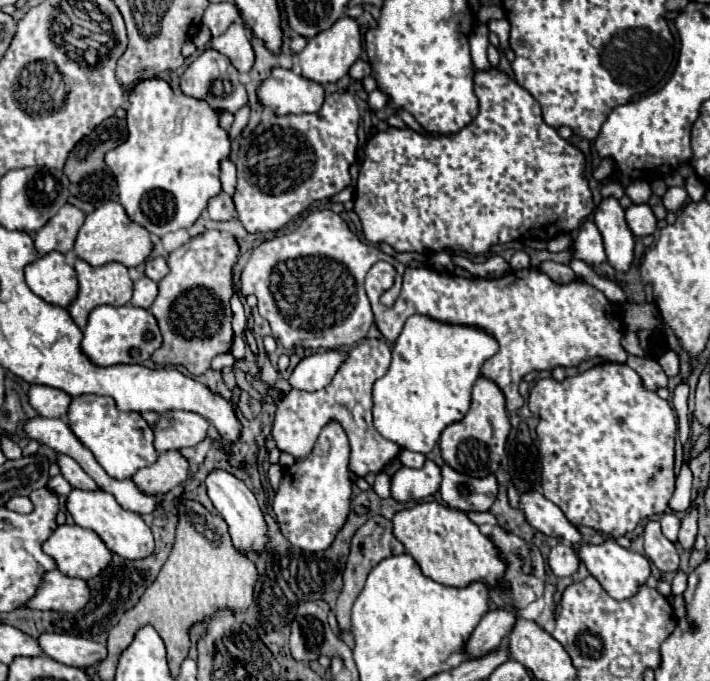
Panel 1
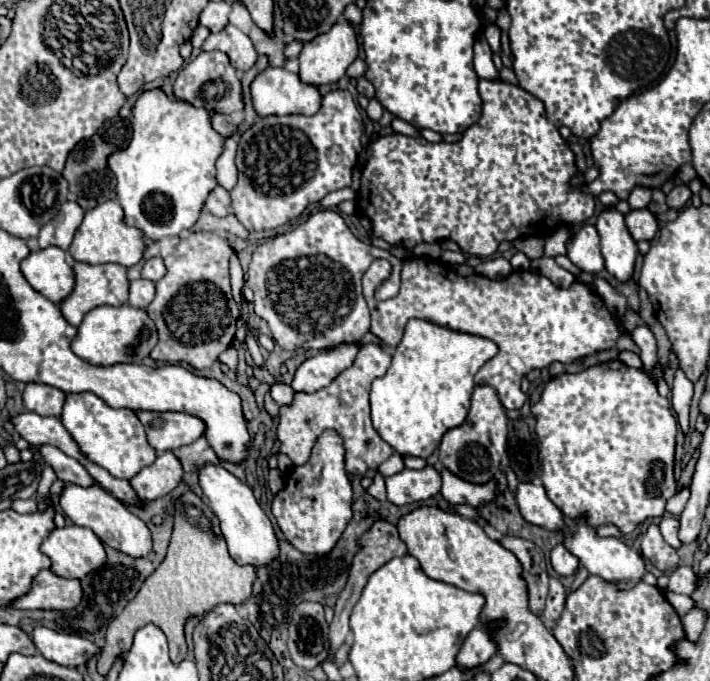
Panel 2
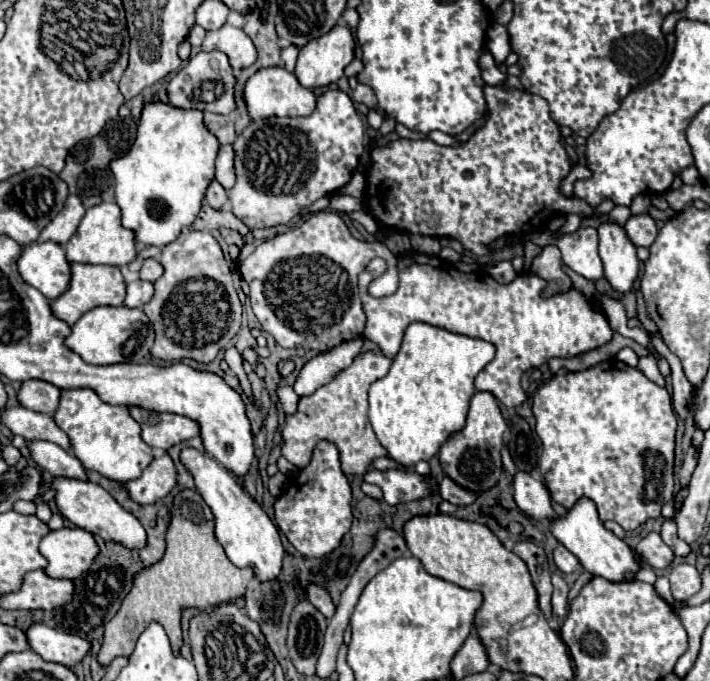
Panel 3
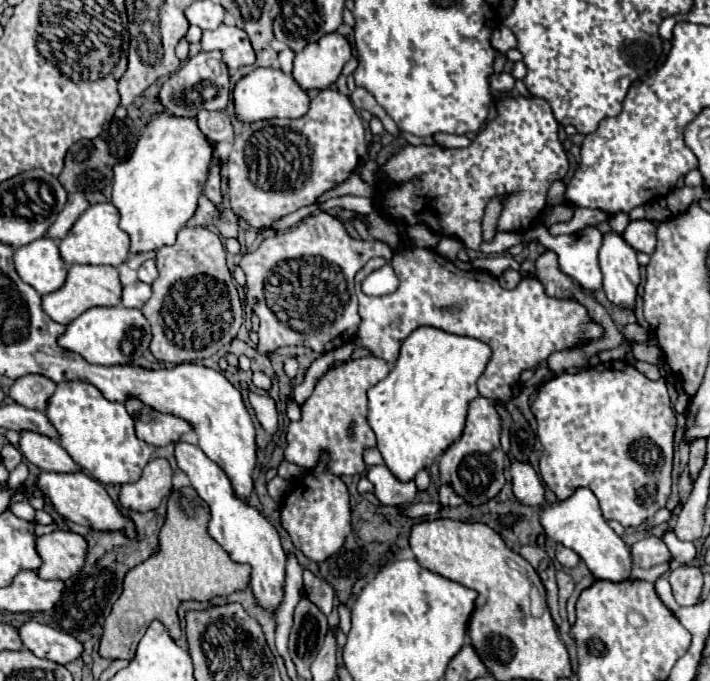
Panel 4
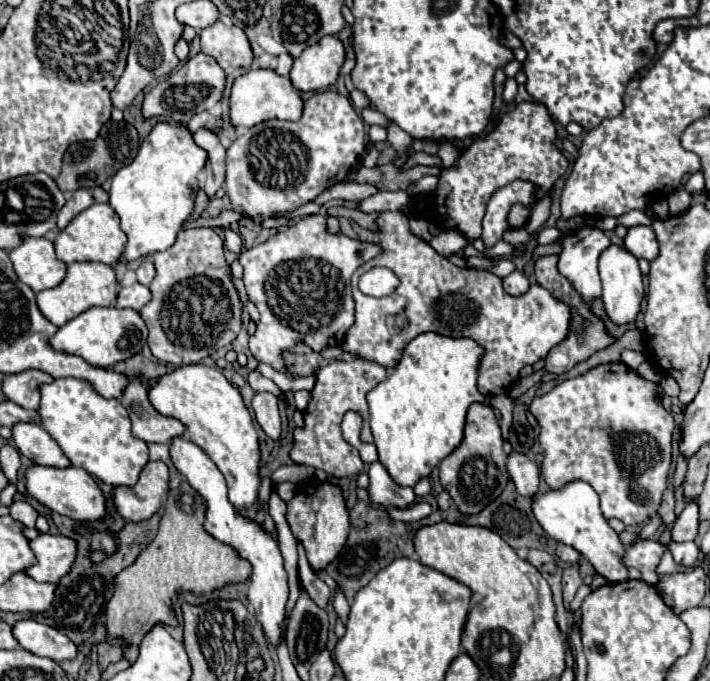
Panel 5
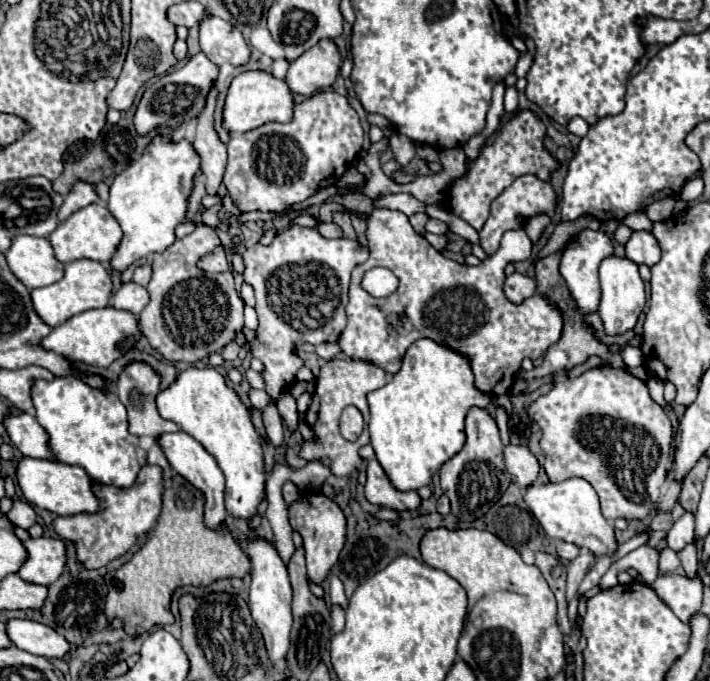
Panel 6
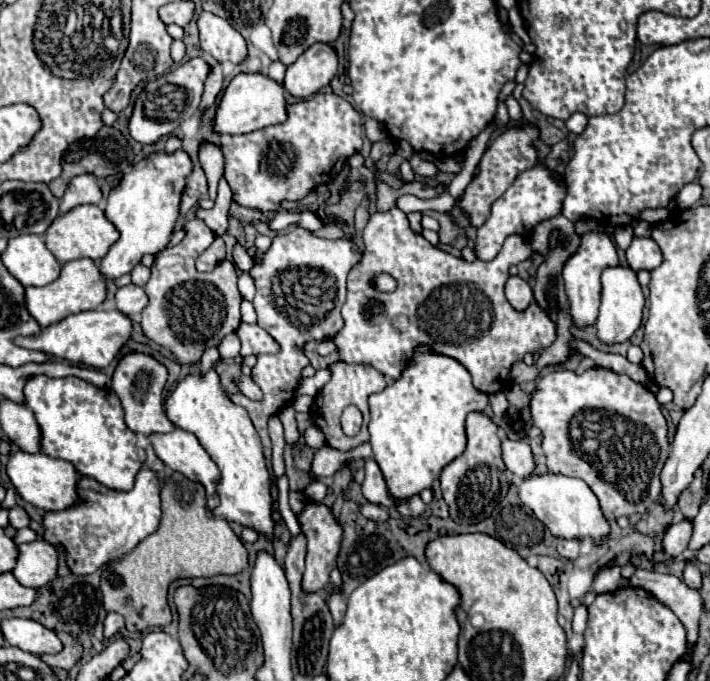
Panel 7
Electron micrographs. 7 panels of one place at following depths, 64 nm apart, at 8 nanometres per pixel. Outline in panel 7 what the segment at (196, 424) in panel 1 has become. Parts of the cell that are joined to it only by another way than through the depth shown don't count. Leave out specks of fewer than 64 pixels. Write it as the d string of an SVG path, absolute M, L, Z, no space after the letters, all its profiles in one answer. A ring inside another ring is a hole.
M130 352L118 360L118 366L112 376L112 390L118 394L122 402L124 418L132 432L142 432L148 436L152 432L170 432L174 428L174 424L168 420L164 412L162 390L166 386L166 380L168 380L168 368L150 354Z

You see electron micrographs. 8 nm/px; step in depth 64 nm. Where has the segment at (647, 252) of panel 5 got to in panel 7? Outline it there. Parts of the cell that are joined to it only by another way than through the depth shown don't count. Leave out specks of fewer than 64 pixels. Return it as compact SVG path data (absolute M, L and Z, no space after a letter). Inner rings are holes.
M634 238L630 248L626 250L626 260L634 272L638 270L650 272L662 264L662 252L652 238Z

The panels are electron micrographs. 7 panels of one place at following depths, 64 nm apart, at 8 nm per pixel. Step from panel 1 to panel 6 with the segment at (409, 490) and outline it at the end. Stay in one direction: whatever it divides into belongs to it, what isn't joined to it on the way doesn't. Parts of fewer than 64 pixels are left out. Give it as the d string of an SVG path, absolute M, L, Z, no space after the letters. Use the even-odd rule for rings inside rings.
M376 460L368 462L366 474L368 474L368 480L366 480L366 486L364 486L364 496L366 496L366 500L370 504L386 506L386 508L396 510L396 512L420 508L422 498L416 492L400 492L400 490L396 490L390 484L390 480L388 480L386 472L382 470L382 466Z

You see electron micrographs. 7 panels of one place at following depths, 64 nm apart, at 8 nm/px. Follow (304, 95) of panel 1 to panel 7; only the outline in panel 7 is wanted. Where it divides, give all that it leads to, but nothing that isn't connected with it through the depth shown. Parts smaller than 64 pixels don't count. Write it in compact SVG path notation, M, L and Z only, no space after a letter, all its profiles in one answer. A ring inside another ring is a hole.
M238 74L230 80L216 108L212 128L218 134L248 134L286 120L286 90L262 74Z

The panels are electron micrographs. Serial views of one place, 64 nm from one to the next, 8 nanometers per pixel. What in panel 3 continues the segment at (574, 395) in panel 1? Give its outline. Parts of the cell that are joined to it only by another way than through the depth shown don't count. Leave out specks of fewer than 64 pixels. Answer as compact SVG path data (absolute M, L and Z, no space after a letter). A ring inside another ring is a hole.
M620 360L596 364L582 372L562 372L542 384L534 396L536 434L542 440L540 472L552 498L564 508L572 508L582 496L596 502L600 520L614 520L624 530L636 530L650 518L658 518L666 502L672 500L672 466L676 412L664 386L648 380L638 368Z

